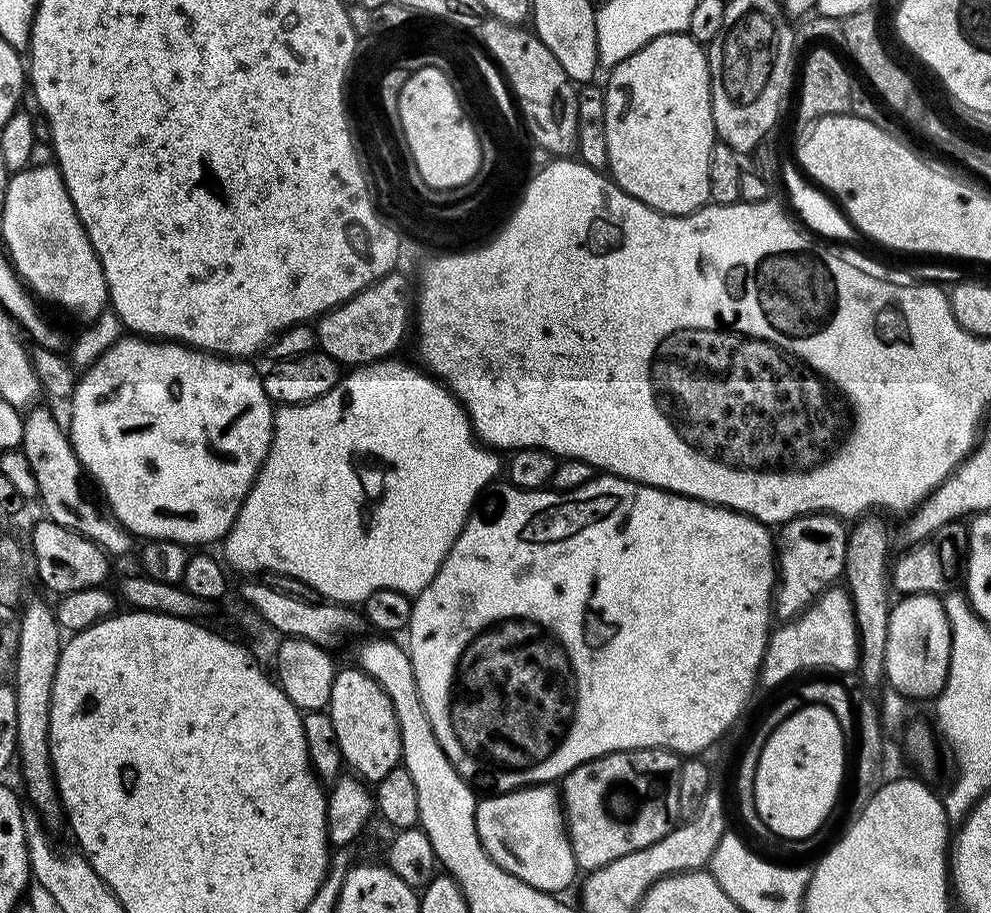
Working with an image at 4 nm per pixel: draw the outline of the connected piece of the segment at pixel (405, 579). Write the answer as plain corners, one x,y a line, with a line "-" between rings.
400,358
362,364
353,367
349,376
348,373
341,375
339,382
322,398
314,398
305,404
281,404
275,409
270,450
252,483
250,494
246,494
246,502
242,502
242,510
238,510
234,526
222,541
223,559
229,565
232,563
240,572
277,572
292,580
301,580
317,592
317,597
349,606
359,605
370,594
374,594
374,590
398,590
415,597
417,592
430,583
434,574
438,574
446,554
450,554
450,546
454,546
462,526
477,507
482,493
499,477
496,476
499,472
501,475
502,460
500,464
496,457
499,455
477,441
472,431
472,421
452,391
444,387
435,376
416,368
403,364

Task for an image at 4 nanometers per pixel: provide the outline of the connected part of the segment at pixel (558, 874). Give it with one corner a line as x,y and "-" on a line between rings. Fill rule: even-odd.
533,784
530,788
519,788
513,792
488,794
485,800
483,797
476,805
476,833
480,835
482,846
488,851
490,859
502,866
502,870
538,890
560,894
563,888
571,886
578,869
572,843
568,841
562,796
554,789
552,784

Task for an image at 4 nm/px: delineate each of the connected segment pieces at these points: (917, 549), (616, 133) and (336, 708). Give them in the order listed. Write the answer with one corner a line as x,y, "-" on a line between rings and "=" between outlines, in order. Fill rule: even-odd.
954,520
950,523
938,527
925,540
920,540
916,543
909,543
904,553
900,557
893,559
890,564
890,584
893,589
896,588
901,597
918,594
944,594
953,587
952,584
961,579
962,569
966,564
968,555
968,530
960,520
=
682,32
654,38
611,69
606,98
607,171
626,194
667,216
688,216
710,200
710,154
718,142
712,117
712,79
705,45
=
359,667
337,671
327,711
343,763
352,767
349,769
359,779
365,782
381,780
401,763
400,727
392,700
380,689
380,683
369,678

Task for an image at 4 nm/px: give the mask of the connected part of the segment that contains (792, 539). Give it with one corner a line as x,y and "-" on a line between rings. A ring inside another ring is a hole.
814,512
800,515
781,525
774,538
777,554
777,590
773,613
782,622
800,615
827,589
835,585
844,573
848,528
839,517

